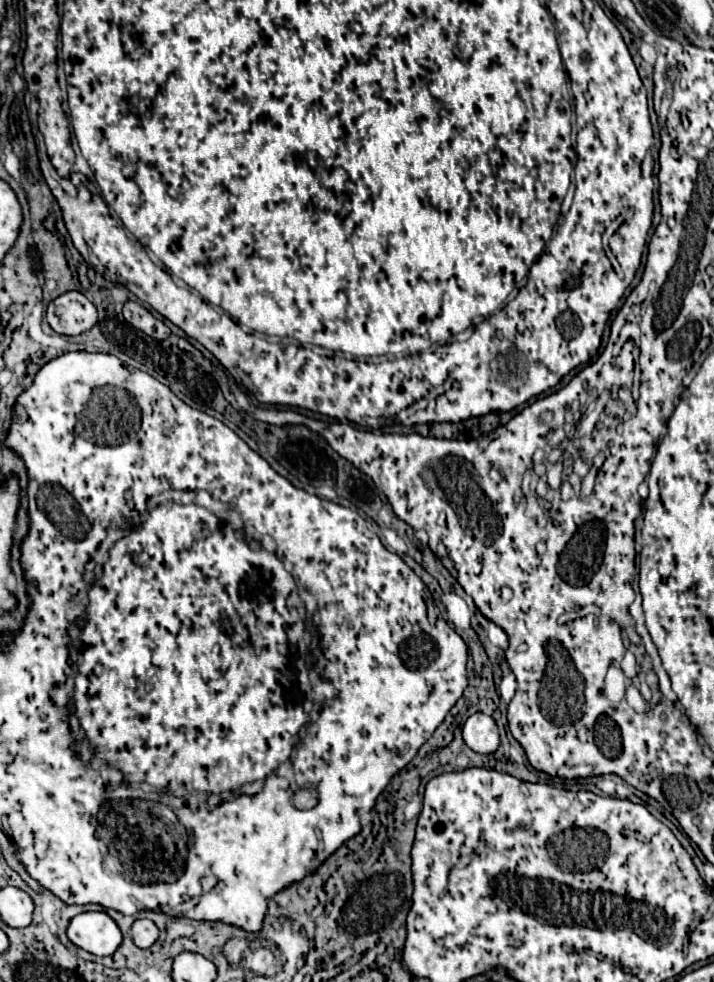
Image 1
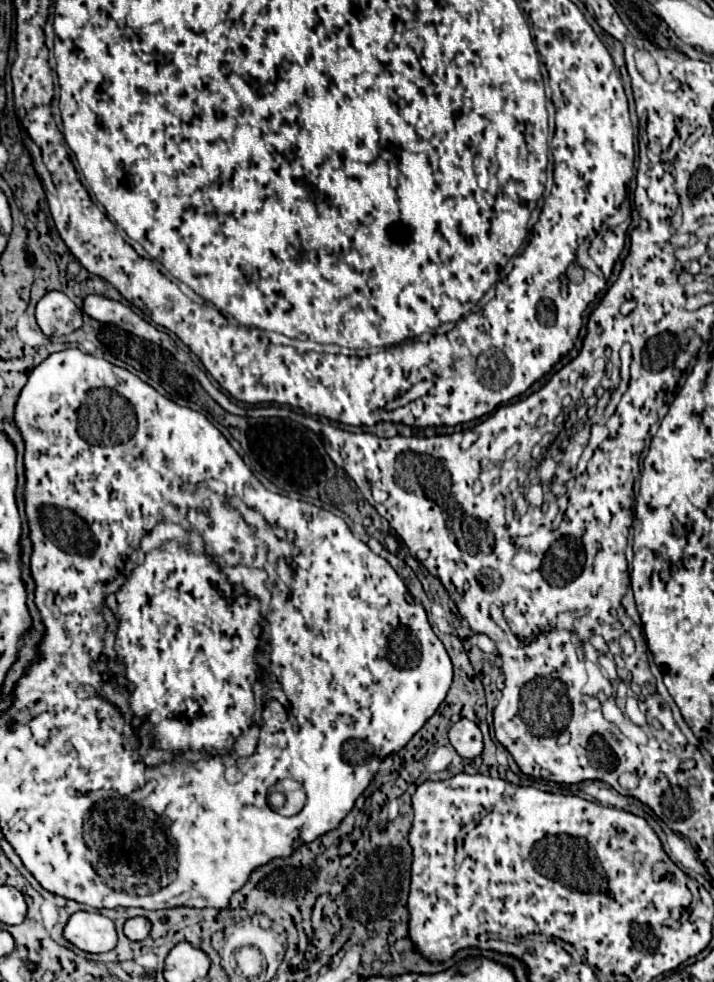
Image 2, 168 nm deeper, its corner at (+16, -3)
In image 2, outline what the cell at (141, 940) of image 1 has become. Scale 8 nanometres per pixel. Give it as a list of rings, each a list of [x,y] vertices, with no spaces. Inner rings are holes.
[[[136,916],[136,918],[126,920],[126,924],[124,924],[124,934],[126,934],[130,940],[144,940],[144,938],[150,934],[150,928],[152,928],[152,924],[148,922],[148,918]]]

